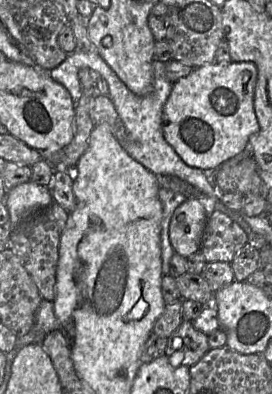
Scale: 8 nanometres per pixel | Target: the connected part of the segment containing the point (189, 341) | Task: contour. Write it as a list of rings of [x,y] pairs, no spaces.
[[[183,320],[173,336],[173,352],[170,362],[174,366],[192,366],[210,349],[208,336],[196,329],[191,321]]]

